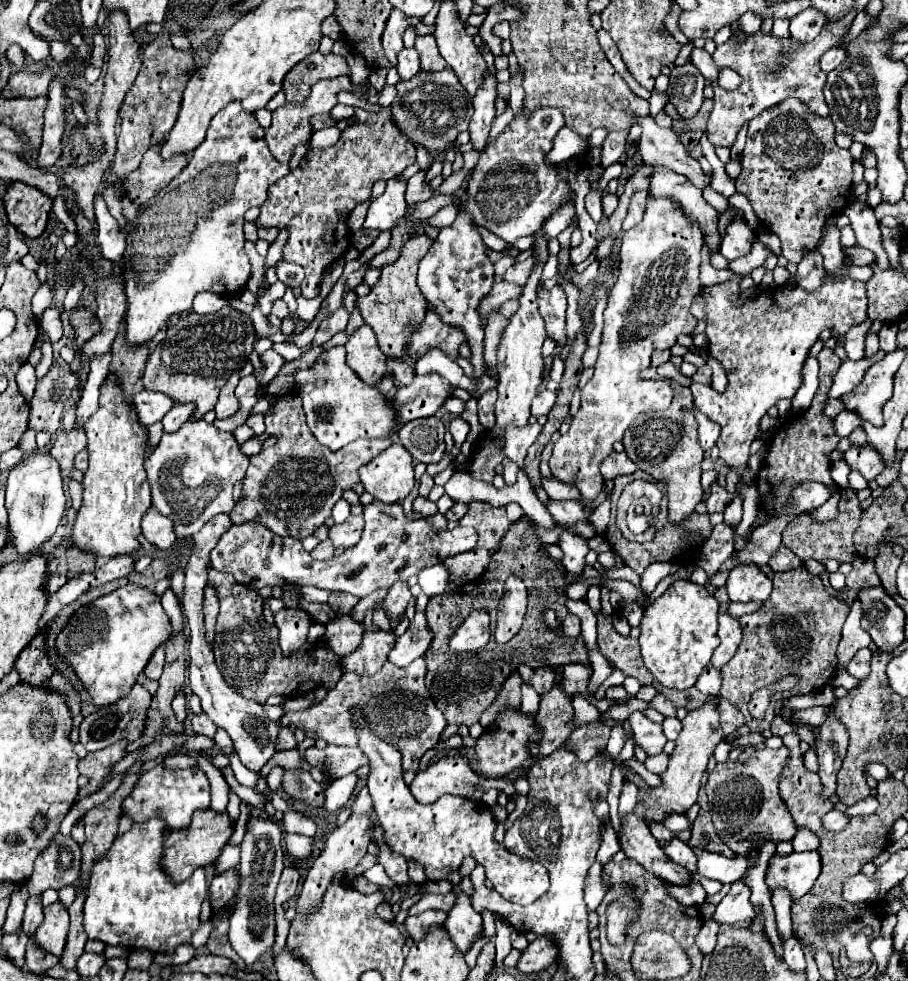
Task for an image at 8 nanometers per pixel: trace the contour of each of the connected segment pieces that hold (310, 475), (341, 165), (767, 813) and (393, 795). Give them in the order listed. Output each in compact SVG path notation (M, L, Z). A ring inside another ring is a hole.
M296 393L278 397L264 413L264 423L268 437L276 437L278 441L250 457L250 467L244 479L246 497L236 503L230 519L232 523L260 523L280 537L288 535L304 539L312 535L332 515L332 507L342 493L360 481L358 469L392 445L392 439L384 437L360 439L336 453L324 449L308 429L302 399Z
M356 109L356 125L344 129L336 145L328 149L310 149L304 169L292 169L268 189L268 197L264 205L260 205L256 227L288 229L282 259L304 267L306 277L300 285L304 297L318 295L322 273L350 247L346 219L352 209L370 199L372 185L378 179L388 181L414 163L416 149L412 145L414 143L396 127L392 111L366 113Z
M756 749L746 763L726 761L718 763L706 781L706 795L710 805L710 815L714 821L714 829L720 839L736 853L746 857L746 847L762 841L792 841L796 835L796 823L788 809L784 809L784 801L778 793L780 765L784 765L784 757L788 757L788 749ZM752 779L758 787L752 787Z
M358 709L352 711L352 719L358 725L360 749L370 757L370 775L368 775L368 791L374 801L374 811L384 827L386 843L392 851L404 855L406 859L416 859L424 865L426 877L430 881L444 879L450 871L456 871L464 857L474 857L486 869L486 877L492 885L504 895L504 899L521 905L534 903L548 889L548 873L546 869L526 857L508 853L502 845L494 841L496 821L492 811L482 801L468 801L454 795L444 795L434 803L422 805L418 803L410 789L402 779L400 753L384 743L366 723Z

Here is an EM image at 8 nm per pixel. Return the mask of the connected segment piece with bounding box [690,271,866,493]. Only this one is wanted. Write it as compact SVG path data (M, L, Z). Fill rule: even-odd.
M826 271L824 281L816 291L804 291L798 285L776 285L758 291L754 299L742 303L738 301L740 275L736 275L724 283L702 287L698 295L704 295L706 301L708 351L724 367L728 385L724 393L718 393L712 385L692 383L690 391L696 409L722 427L716 445L720 457L730 465L726 489L736 493L740 475L746 469L750 443L758 435L760 419L772 405L776 405L776 401L784 397L792 399L798 391L808 351L824 329L834 329L840 335L846 335L854 325L864 323L866 289L860 281L834 277Z

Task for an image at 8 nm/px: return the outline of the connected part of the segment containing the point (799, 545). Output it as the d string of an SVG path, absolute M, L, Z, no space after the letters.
M851 489L842 490L841 499L838 507L838 517L828 523L816 523L808 513L802 513L797 518L788 523L788 527L782 533L782 543L792 549L802 561L806 559L816 559L816 561L824 561L824 559L836 559L840 563L852 563L856 559L856 549L852 543L852 535L860 523L862 517L862 509L845 509L845 501L847 497L854 493Z

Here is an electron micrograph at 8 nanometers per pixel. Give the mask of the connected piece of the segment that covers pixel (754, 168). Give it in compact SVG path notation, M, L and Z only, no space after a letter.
M788 99L748 123L742 173L736 191L746 195L756 217L780 237L782 257L800 263L802 251L814 251L826 221L836 217L852 195L852 157L834 141L834 125L812 113L802 101Z

